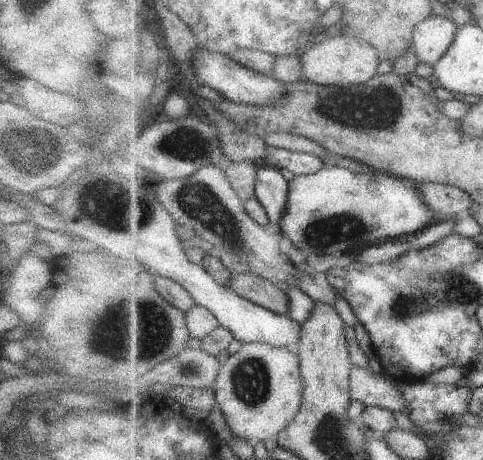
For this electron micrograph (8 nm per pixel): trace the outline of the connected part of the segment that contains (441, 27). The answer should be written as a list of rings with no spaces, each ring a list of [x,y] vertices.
[[[437,16],[422,21],[414,33],[414,52],[421,64],[437,65],[454,44],[460,25],[453,18]]]

